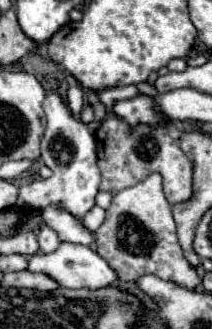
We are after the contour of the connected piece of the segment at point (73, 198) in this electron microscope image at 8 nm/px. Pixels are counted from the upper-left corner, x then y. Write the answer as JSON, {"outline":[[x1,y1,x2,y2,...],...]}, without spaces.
{"outline":[[49,89,45,93,43,109,47,115,47,129,41,141,41,159,49,169,53,169,53,175,49,179,33,181,21,187,17,205,29,209,45,209,49,207,49,203,57,203,59,207,65,207,65,211,73,211,73,215,81,219,95,205,95,195,99,191,97,187,101,183,95,137,87,129,87,125,71,113,57,89]]}

